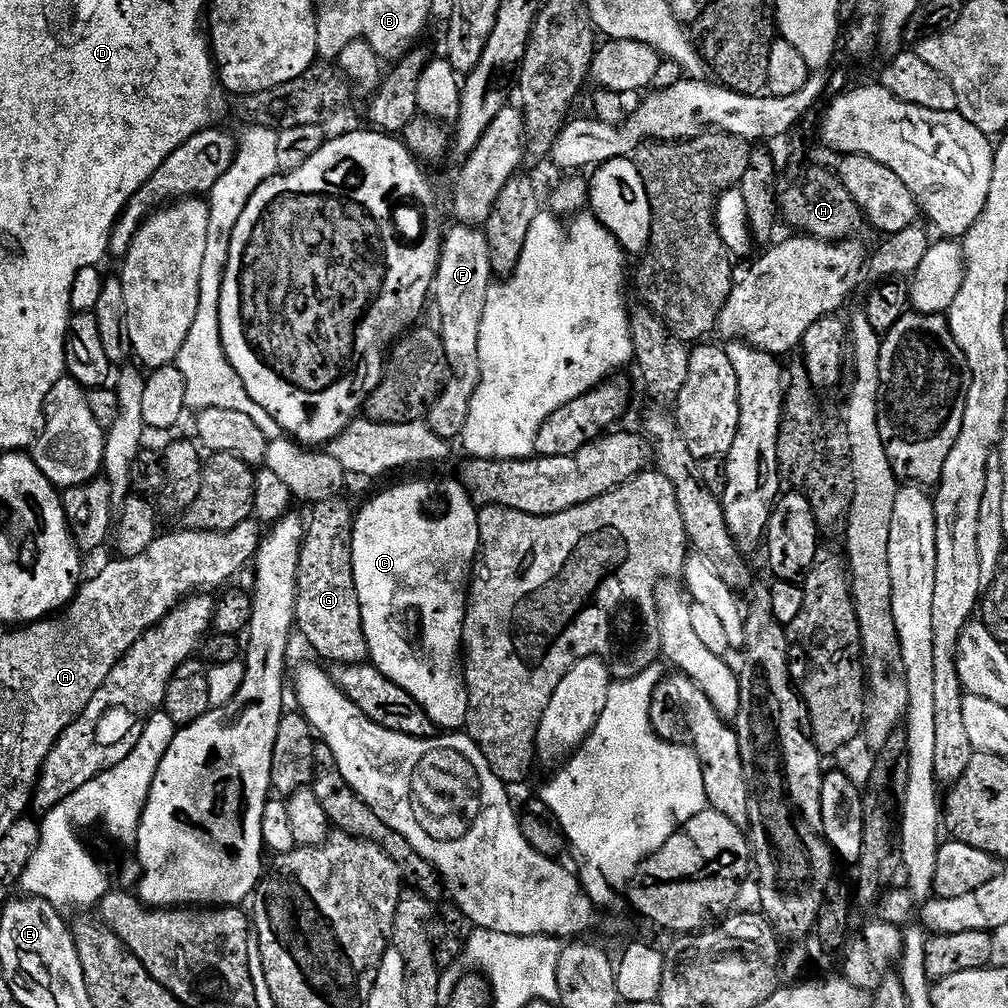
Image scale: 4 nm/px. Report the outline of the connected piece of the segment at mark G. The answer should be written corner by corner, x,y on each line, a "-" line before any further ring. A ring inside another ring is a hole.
339,495
324,500
322,503
315,505
311,509
313,520
310,519
306,524
304,534
304,542
300,549
300,569
298,570
298,578
296,579
296,628
302,635
308,639
308,644
321,656
321,661
328,660
332,664
363,664
369,659
368,644
364,641
364,627
362,626
362,610
358,602
358,590
354,586
354,578
352,577
352,526
354,523
354,508
351,508
346,501
342,500

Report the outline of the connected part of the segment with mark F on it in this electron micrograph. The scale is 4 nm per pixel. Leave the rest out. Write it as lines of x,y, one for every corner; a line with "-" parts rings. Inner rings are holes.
457,223
456,228
449,227
444,234
444,244
440,248
440,261
436,271
436,281
432,283
431,295
436,300
436,308
440,311
438,331
444,340
449,360
448,380
440,391
440,396
432,404
426,415
426,423
439,438
449,442
463,437
466,418
470,418
470,402
474,398
474,390
480,381
480,359
478,358
478,334
482,330
482,314
486,310
486,294
494,283
492,271
492,255
488,239
479,227

